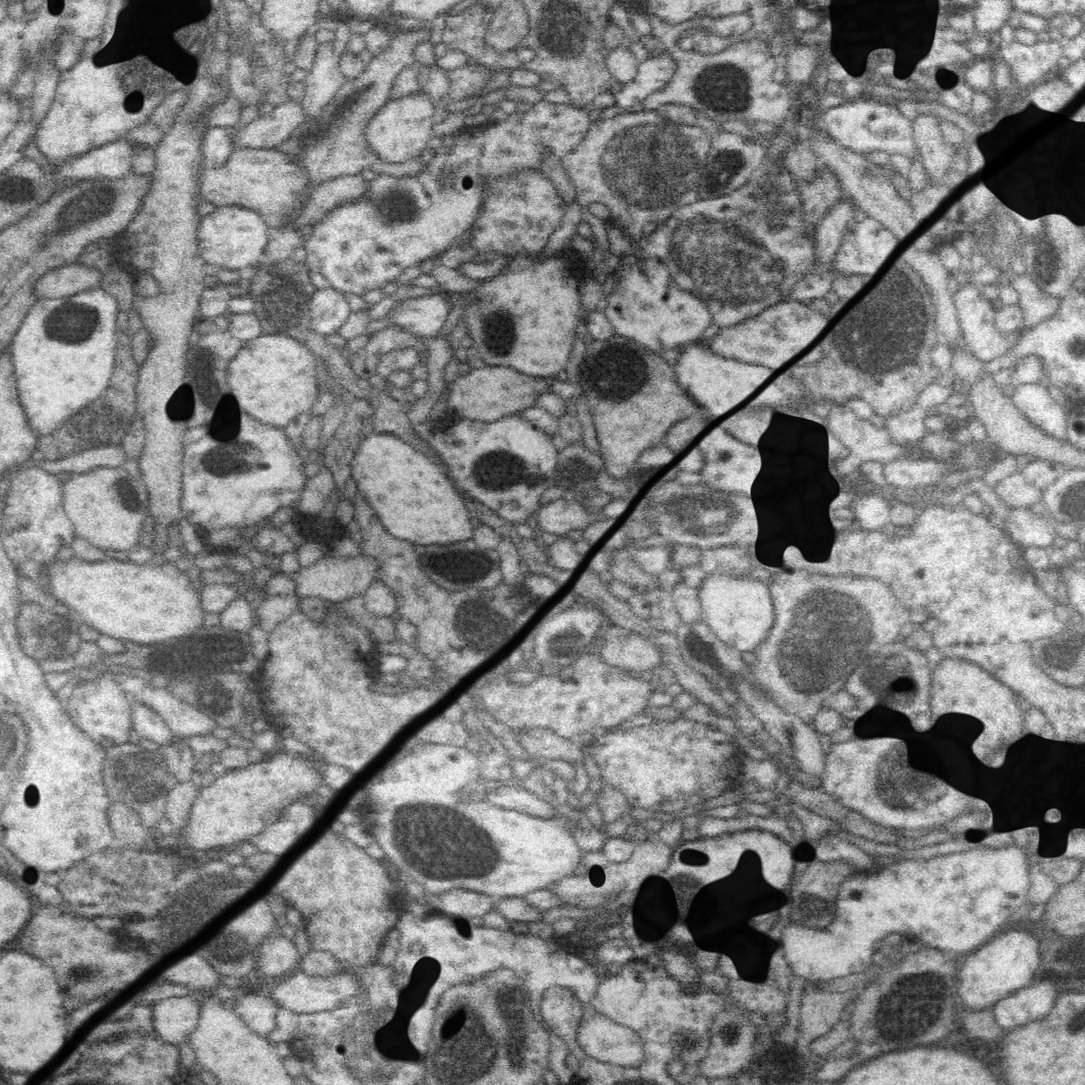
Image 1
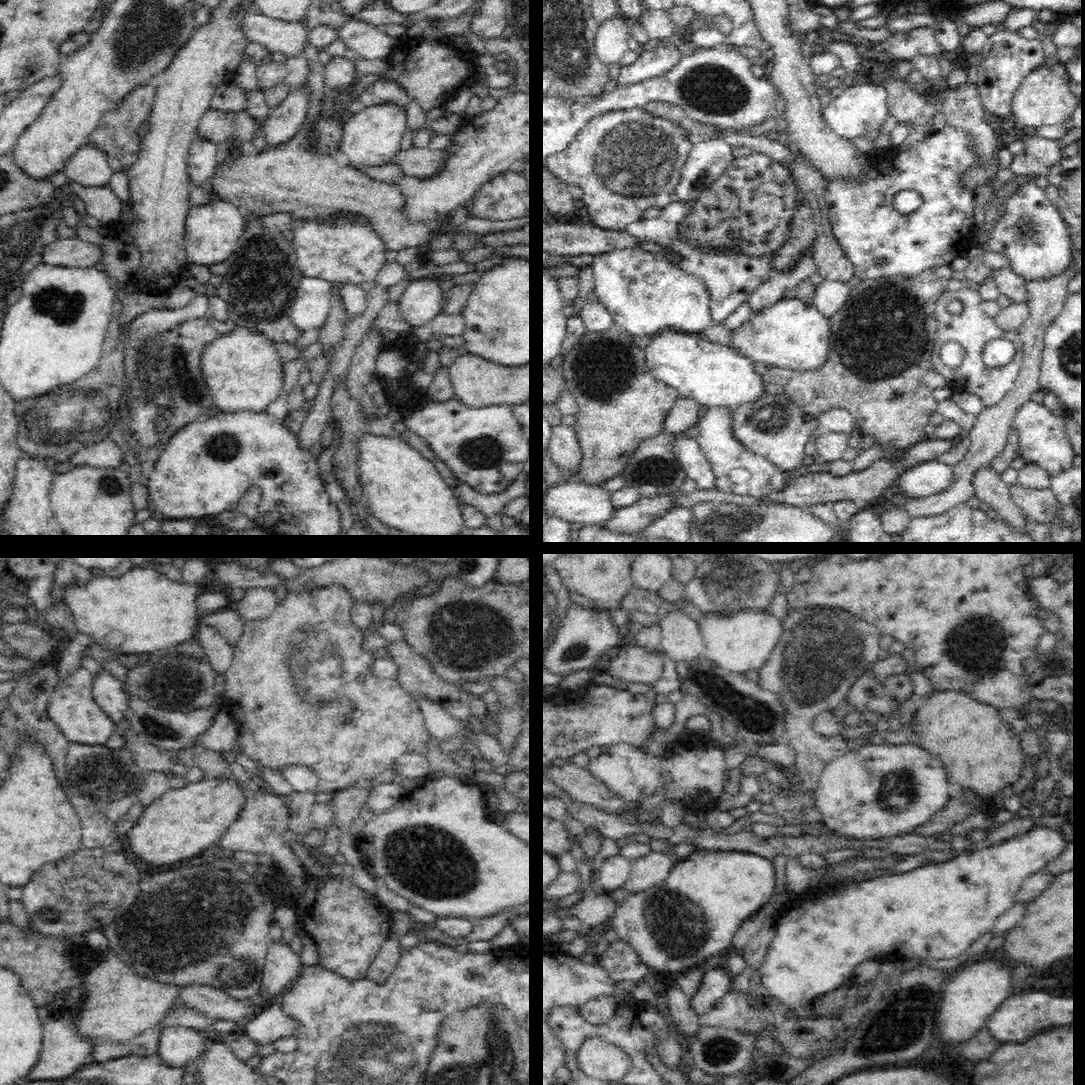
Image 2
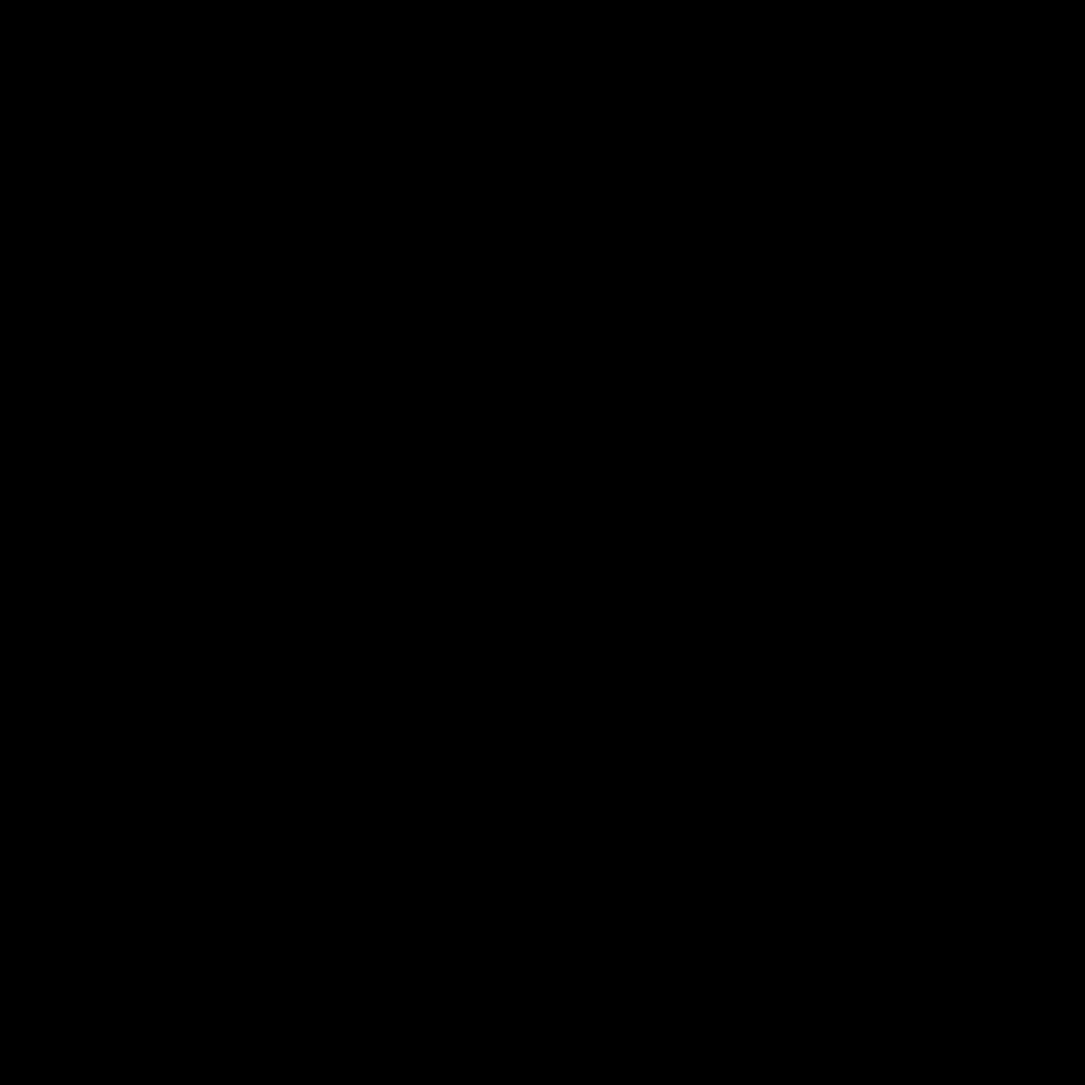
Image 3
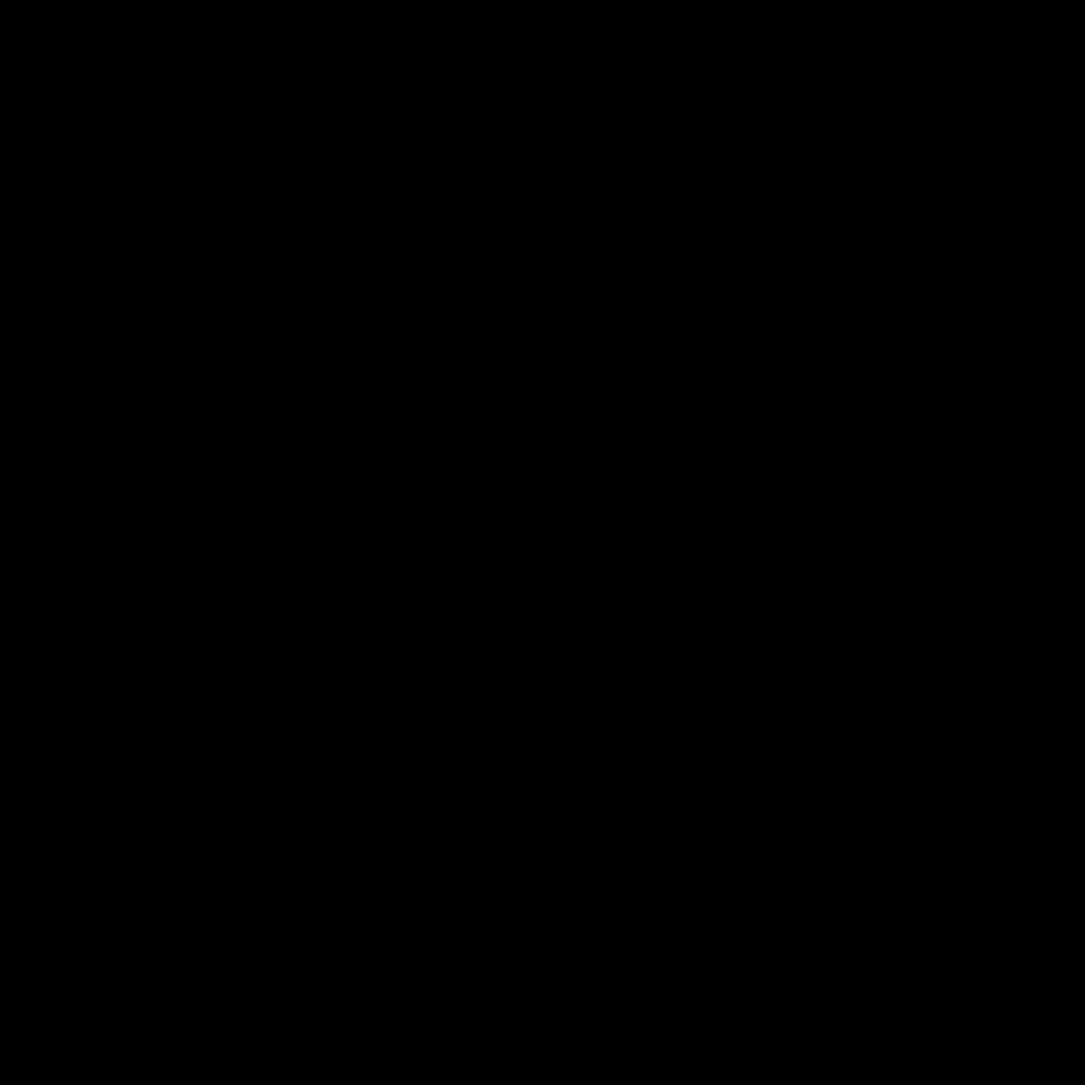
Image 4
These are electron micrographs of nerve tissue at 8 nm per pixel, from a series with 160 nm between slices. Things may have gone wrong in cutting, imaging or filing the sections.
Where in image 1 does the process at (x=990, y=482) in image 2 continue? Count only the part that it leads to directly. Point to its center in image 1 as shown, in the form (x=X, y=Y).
(x=1028, y=530)

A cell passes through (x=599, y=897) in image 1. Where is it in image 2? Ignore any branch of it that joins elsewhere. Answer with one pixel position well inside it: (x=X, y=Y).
(x=653, y=869)

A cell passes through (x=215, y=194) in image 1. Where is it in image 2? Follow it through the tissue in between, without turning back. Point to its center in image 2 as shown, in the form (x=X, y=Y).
(x=310, y=186)

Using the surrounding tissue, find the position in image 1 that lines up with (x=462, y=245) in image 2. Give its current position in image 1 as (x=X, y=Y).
(x=481, y=258)

